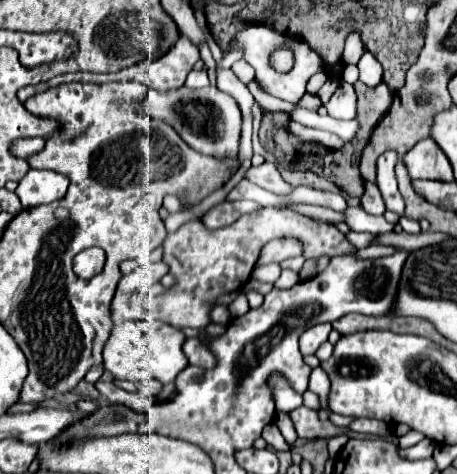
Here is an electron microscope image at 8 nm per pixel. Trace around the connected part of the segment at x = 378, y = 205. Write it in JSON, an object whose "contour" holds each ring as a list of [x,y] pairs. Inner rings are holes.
{"contour":[[[364,182],[364,186],[366,186],[366,192],[362,194],[362,208],[372,216],[382,216],[386,212],[386,206],[380,196],[380,190],[372,182]]]}

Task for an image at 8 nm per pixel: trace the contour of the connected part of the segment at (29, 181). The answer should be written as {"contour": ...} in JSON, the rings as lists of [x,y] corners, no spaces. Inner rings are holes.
{"contour":[[[28,170],[28,174],[18,182],[16,194],[22,208],[34,208],[60,200],[66,194],[68,184],[70,180],[54,170]]]}

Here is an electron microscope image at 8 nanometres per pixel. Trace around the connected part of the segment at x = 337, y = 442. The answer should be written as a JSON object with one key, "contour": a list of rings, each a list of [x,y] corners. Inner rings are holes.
{"contour":[[[338,435],[333,436],[333,438],[327,439],[327,441],[330,441],[329,447],[329,457],[336,458],[338,456],[340,450],[346,445],[349,438],[346,435]]]}

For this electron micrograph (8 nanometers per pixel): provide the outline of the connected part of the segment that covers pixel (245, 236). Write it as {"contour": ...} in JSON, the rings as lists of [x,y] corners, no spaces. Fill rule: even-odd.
{"contour":[[[262,208],[252,214],[240,216],[234,224],[210,230],[202,224],[202,218],[192,218],[174,234],[168,234],[164,248],[164,262],[170,268],[170,274],[176,278],[174,286],[154,298],[154,314],[160,322],[174,328],[206,328],[212,318],[210,312],[220,296],[226,296],[242,288],[252,274],[252,268],[260,256],[260,250],[274,238],[304,238],[306,240],[306,258],[318,258],[322,254],[338,256],[354,252],[350,242],[344,242],[344,234],[326,222],[300,216],[292,210]]]}

